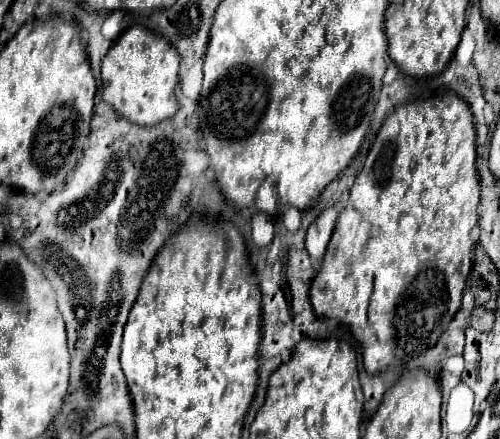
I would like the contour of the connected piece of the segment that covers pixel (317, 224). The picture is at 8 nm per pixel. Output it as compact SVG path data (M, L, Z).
M327 207L309 225L307 237L305 237L305 249L307 249L307 253L309 253L311 259L317 259L317 261L323 259L325 249L327 249L327 243L331 239L331 231L335 227L335 219L337 219L335 207Z

